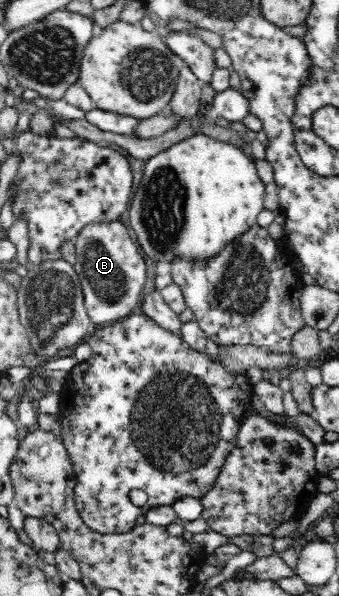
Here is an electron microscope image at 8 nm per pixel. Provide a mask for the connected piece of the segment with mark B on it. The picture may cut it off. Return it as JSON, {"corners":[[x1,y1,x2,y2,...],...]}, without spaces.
{"corners":[[119,220,90,222,76,236,75,263,83,288,83,303,92,324,106,324,132,314,142,296,146,282,146,263,138,252,139,243,132,240,128,228]]}

